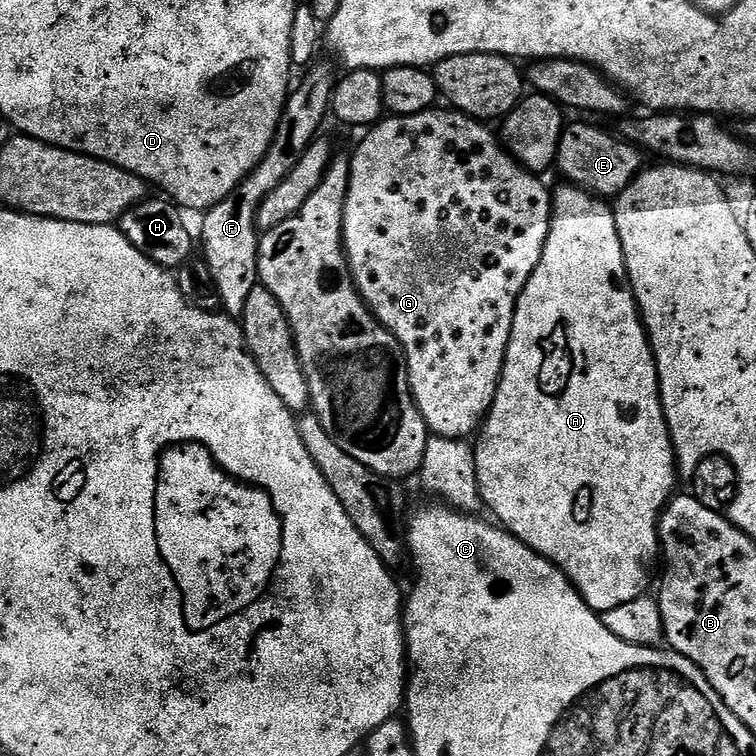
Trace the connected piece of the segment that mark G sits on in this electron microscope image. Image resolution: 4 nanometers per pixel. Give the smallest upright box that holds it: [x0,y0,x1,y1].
[344,110,553,440]

